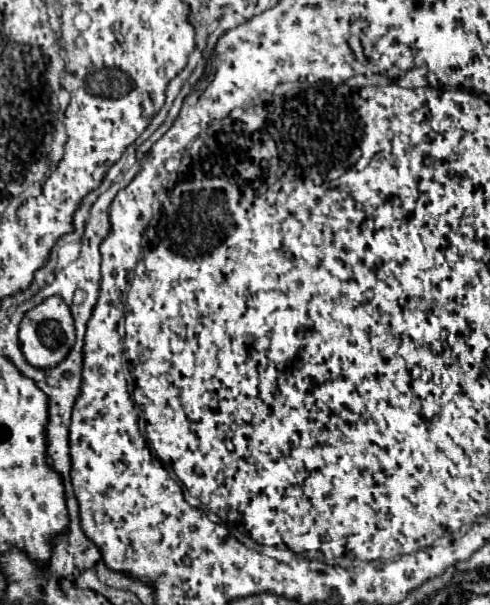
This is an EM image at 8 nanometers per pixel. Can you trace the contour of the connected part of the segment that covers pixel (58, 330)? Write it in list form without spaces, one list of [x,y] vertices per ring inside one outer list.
[[[51,295],[43,303],[29,309],[19,325],[19,343],[25,359],[35,367],[51,369],[61,363],[75,343],[75,327],[69,305],[59,295]]]

